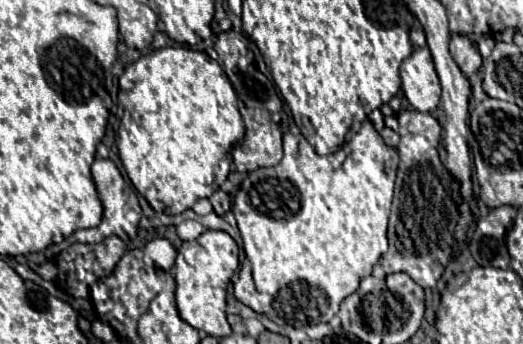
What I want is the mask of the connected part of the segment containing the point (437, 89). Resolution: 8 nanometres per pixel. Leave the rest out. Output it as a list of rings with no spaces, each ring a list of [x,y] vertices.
[[[417,47],[401,63],[401,79],[403,93],[417,111],[435,111],[441,97],[441,85],[427,47]]]

